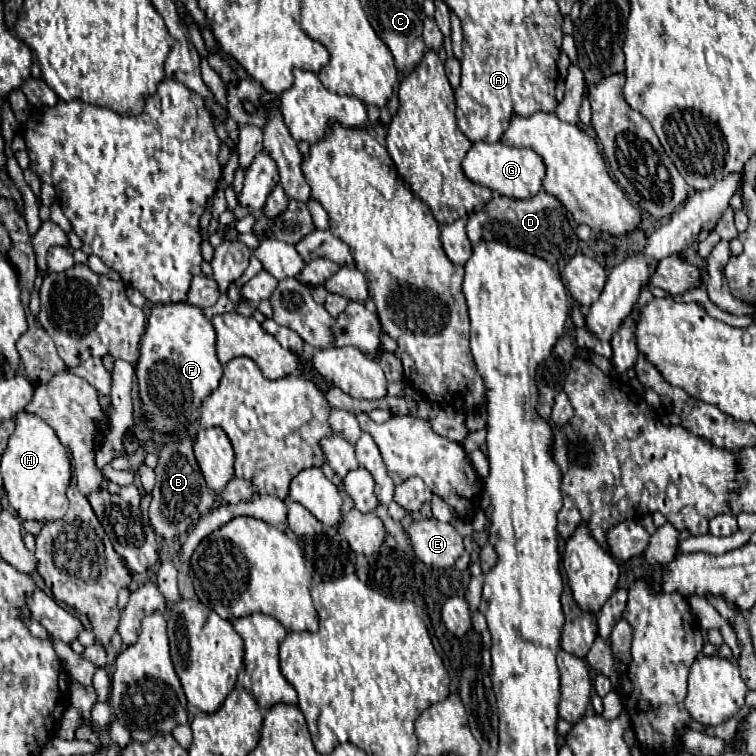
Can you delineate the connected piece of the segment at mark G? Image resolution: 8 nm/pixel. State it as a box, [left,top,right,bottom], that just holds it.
[463,140,545,200]

